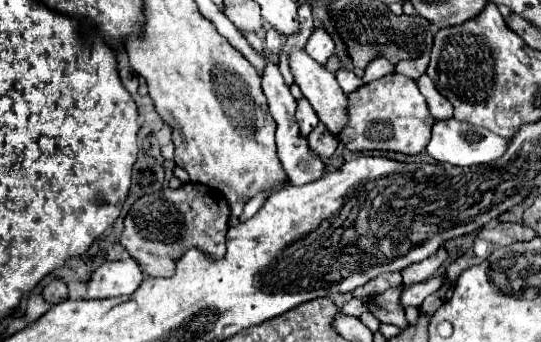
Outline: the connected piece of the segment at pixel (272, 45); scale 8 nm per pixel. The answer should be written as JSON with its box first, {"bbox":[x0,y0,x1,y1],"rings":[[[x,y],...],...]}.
{"bbox":[265,29,281,53],"rings":[[[269,29],[267,31],[267,35],[265,35],[265,45],[267,45],[267,49],[271,51],[271,53],[279,53],[279,49],[281,49],[281,35],[275,31],[275,29]]]}

